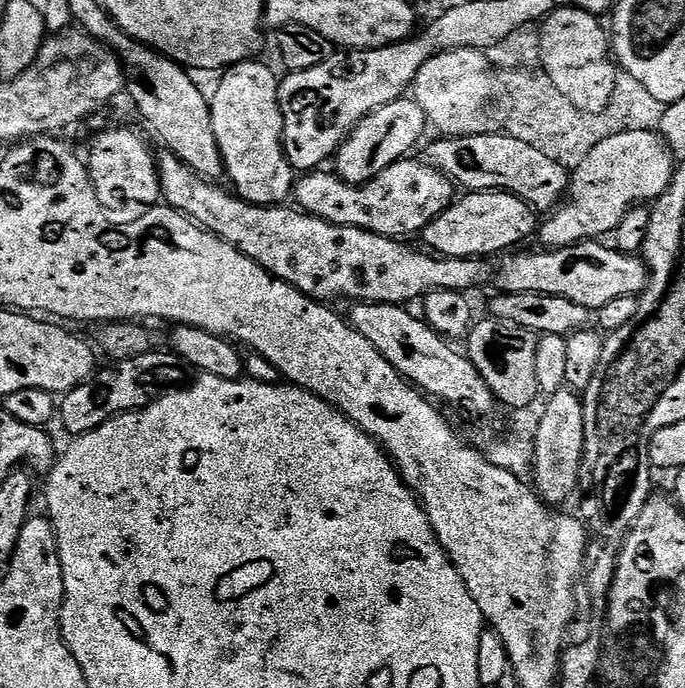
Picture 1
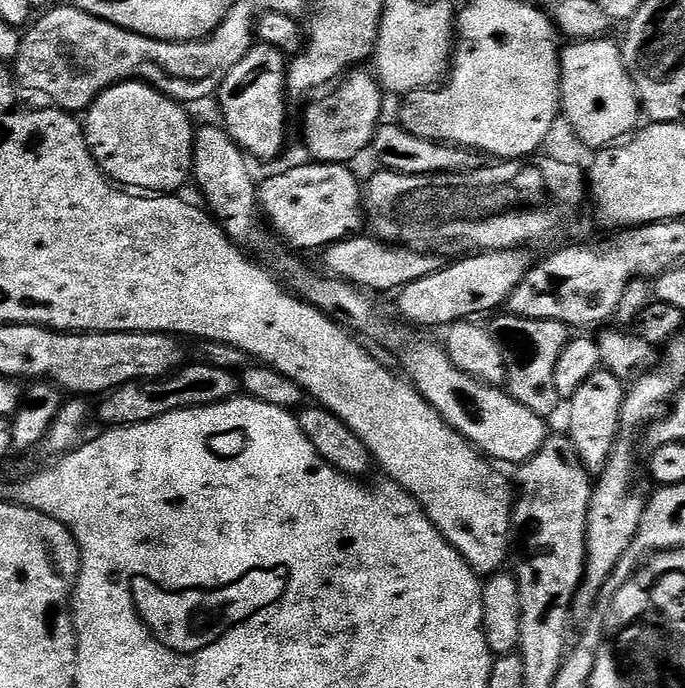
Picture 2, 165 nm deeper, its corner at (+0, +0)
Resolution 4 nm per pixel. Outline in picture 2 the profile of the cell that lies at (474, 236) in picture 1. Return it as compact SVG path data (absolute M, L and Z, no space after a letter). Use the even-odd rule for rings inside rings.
M368 234L339 240L337 244L331 245L323 256L329 277L355 284L357 288L365 289L373 294L392 291L395 293L405 288L407 284L413 284L434 274L442 267L439 255L417 252L415 248L386 244L383 240L375 239Z

